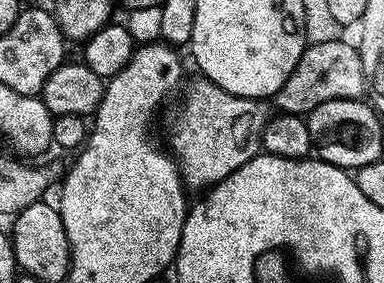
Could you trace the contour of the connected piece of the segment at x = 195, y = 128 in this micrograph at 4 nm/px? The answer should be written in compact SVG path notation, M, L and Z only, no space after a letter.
M197 77L197 80L187 87L184 88L186 91L181 104L165 119L165 135L169 138L168 150L177 164L177 170L181 172L181 182L190 192L204 192L231 177L235 169L247 165L247 161L251 161L256 155L262 154L261 138L271 117L271 110L269 111L268 107L270 104L264 99L248 99L235 93L227 93L227 89L204 77Z

